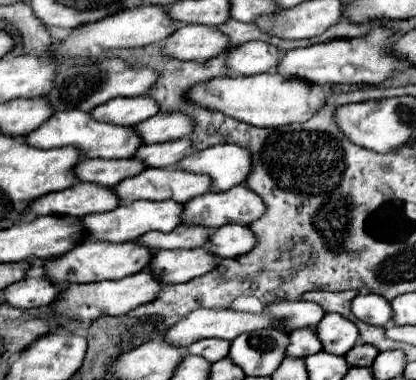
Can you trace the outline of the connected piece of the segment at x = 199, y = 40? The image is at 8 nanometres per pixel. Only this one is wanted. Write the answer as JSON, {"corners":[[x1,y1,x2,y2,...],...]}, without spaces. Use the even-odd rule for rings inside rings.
{"corners":[[184,25,176,29,164,43,162,55,180,61,206,61,228,47,228,37,208,25]]}

